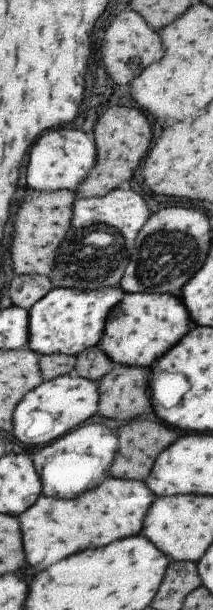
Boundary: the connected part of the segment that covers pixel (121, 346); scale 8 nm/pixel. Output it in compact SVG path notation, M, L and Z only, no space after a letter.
M124 293L102 328L99 346L113 364L128 367L151 366L189 330L189 316L183 304L171 294Z

